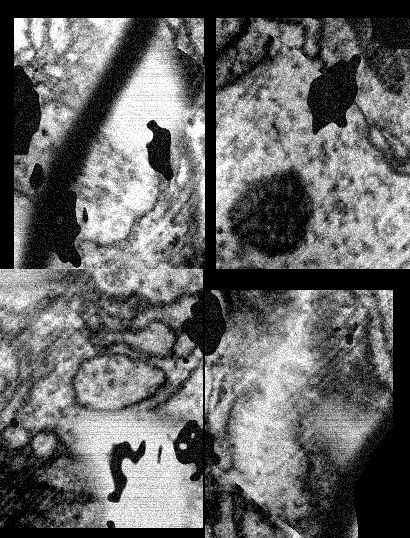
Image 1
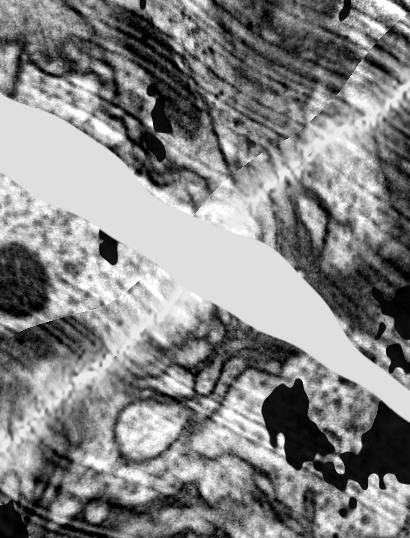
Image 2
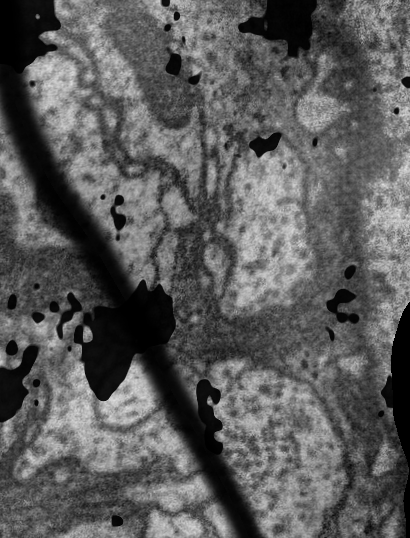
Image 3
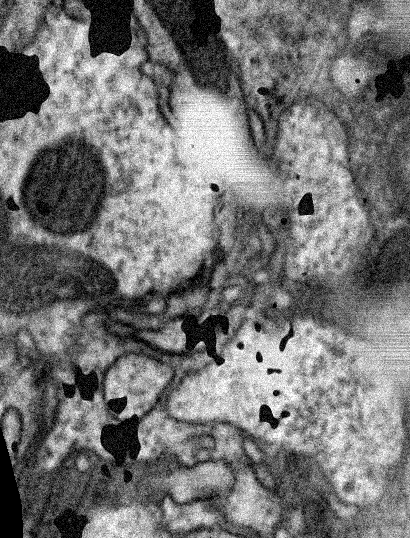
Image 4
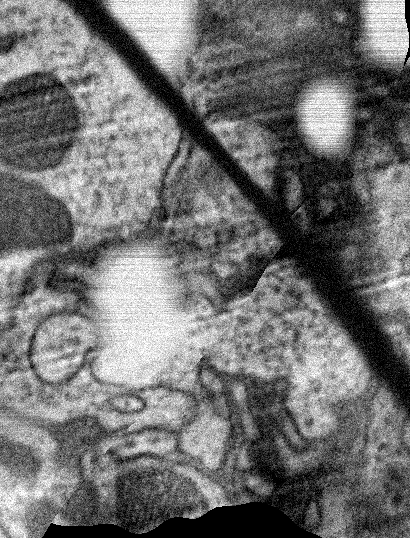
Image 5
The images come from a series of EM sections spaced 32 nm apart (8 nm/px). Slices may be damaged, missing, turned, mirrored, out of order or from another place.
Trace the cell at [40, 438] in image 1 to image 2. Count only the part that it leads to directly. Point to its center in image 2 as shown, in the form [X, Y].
[97, 510]

